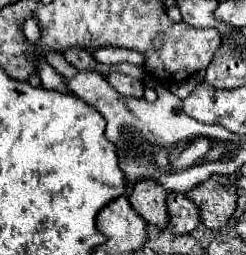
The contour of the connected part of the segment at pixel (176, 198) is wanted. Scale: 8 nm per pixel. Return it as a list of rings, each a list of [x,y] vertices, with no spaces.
[[[169,192],[167,198],[167,212],[169,212],[169,228],[175,234],[189,234],[199,224],[199,210],[185,194]]]

